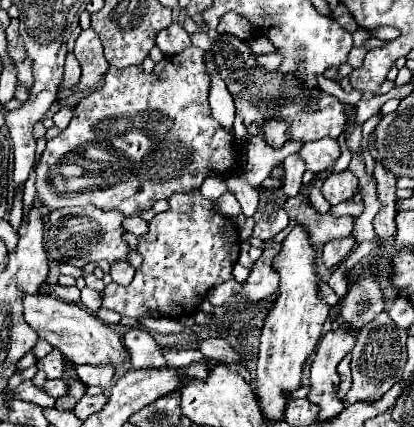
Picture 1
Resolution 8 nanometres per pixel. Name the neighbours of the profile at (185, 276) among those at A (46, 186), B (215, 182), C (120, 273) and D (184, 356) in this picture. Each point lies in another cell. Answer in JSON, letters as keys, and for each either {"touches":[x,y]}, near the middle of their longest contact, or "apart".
{"A":{"touches":[183,192]},"B":{"touches":[204,196]},"C":{"touches":[128,283]},"D":"apart"}

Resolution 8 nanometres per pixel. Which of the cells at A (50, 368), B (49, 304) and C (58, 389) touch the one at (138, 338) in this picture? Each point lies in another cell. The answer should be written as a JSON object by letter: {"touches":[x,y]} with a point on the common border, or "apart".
{"A":"apart","B":{"touches":[127,351]},"C":"apart"}

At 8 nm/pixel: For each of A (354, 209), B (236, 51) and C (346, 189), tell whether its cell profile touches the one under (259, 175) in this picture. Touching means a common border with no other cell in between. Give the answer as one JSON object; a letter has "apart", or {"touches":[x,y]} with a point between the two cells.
{"A":"apart","B":{"touches":[298,140]},"C":"apart"}

